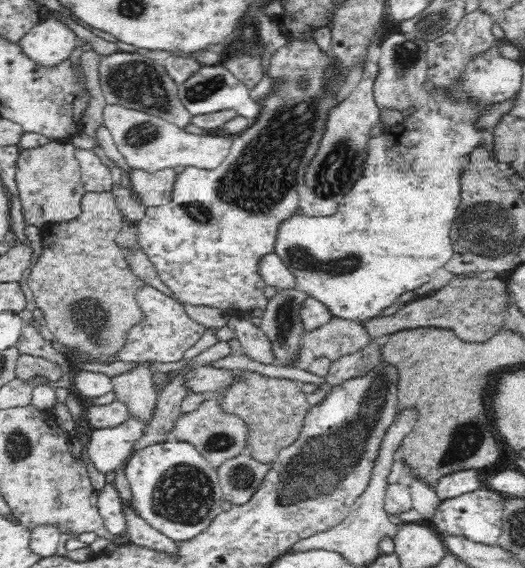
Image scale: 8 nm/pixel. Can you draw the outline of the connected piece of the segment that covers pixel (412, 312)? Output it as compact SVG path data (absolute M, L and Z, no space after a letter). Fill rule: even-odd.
M460 275L447 282L440 289L433 290L424 297L405 303L401 310L397 310L391 316L369 318L369 320L359 324L362 324L369 339L393 335L405 329L433 327L449 328L457 332L459 339L465 340L465 342L485 342L489 338L493 338L493 334L499 326L503 327L503 316L508 311L504 306L507 305L508 298L505 282L502 282L497 276L487 280L479 280L479 278L469 277L468 275ZM473 300L479 302L490 301L494 305L491 308L491 316L495 316L495 318L491 318L489 322L467 322L467 314L471 314L473 310L471 308L461 308L461 306L467 306L467 302L473 302Z

